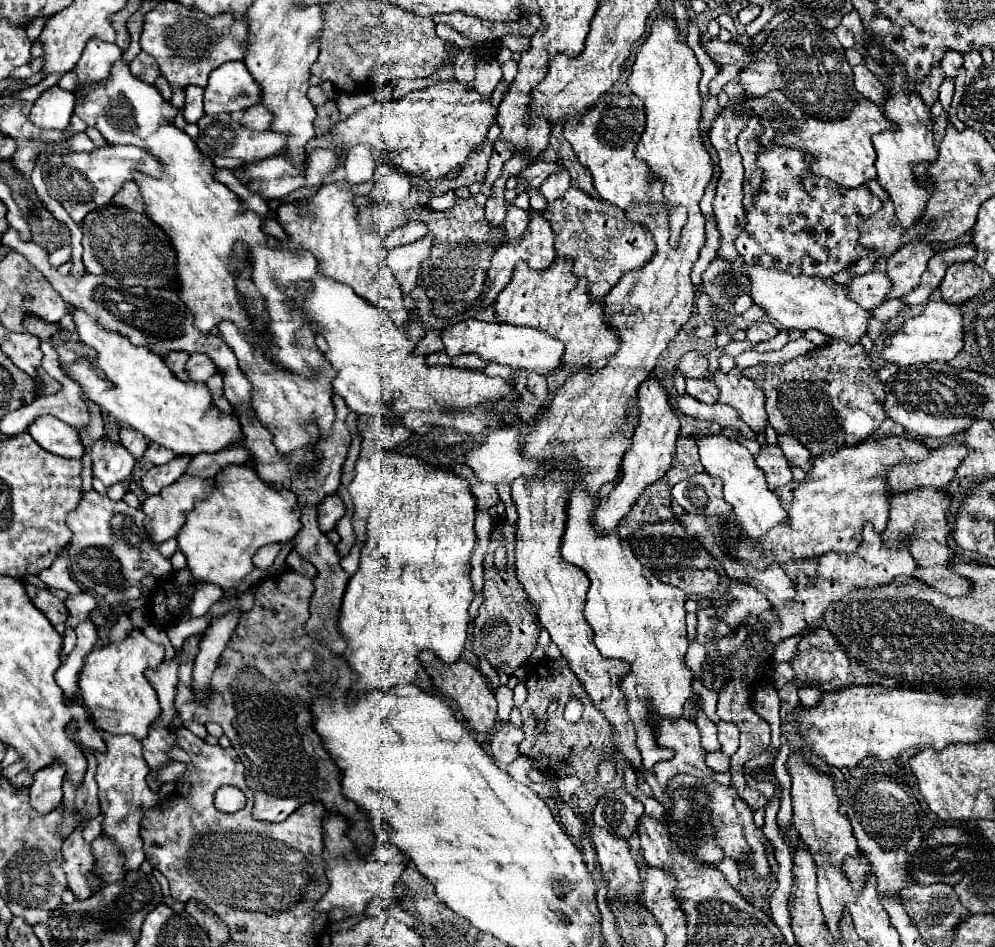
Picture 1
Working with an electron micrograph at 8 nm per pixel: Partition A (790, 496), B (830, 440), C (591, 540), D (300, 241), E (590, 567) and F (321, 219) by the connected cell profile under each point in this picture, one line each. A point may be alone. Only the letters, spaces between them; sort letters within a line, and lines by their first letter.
A
B
C E
D F

